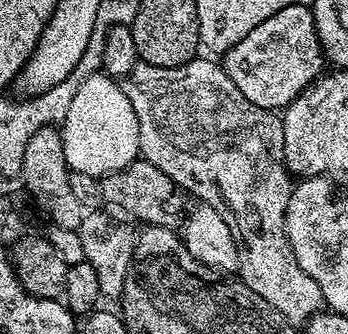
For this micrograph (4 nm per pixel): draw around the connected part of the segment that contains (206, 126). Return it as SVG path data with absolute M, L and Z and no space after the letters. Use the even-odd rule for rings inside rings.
M195 58L189 60L187 64L181 64L175 68L161 68L160 66L139 62L131 70L130 75L125 78L126 97L128 102L132 102L132 110L136 110L138 129L140 130L138 151L144 159L156 166L156 170L164 170L164 174L168 174L170 181L181 191L183 188L184 191L191 192L195 196L195 201L214 207L219 212L220 217L231 228L235 242L238 244L237 275L242 283L248 286L248 290L252 290L252 294L260 294L260 298L264 298L264 302L268 302L268 306L278 304L275 310L280 315L286 312L286 315L283 316L284 318L290 316L290 304L294 304L294 308L298 308L298 304L314 304L314 309L319 313L323 311L326 302L324 294L317 282L312 278L308 278L308 274L304 274L304 270L300 270L300 262L296 262L296 256L292 254L292 246L288 242L288 234L286 233L286 211L288 210L288 198L292 187L292 174L282 161L284 130L282 129L281 119L273 111L248 102L248 98L244 98L244 94L240 94L240 90L236 90L236 82L232 82L232 78L228 78L228 74L223 70L221 63L215 62L210 58L206 58L208 60L202 59ZM274 260L282 260L282 276L286 276L286 280L294 280L294 276L298 276L298 288L294 288L294 292L290 292L290 288L282 288L282 280L278 280L278 276L274 276L274 268L270 268L270 264L274 264ZM270 292L278 292L278 296L282 296L282 292L286 292L286 296L294 296L294 300L270 300Z

